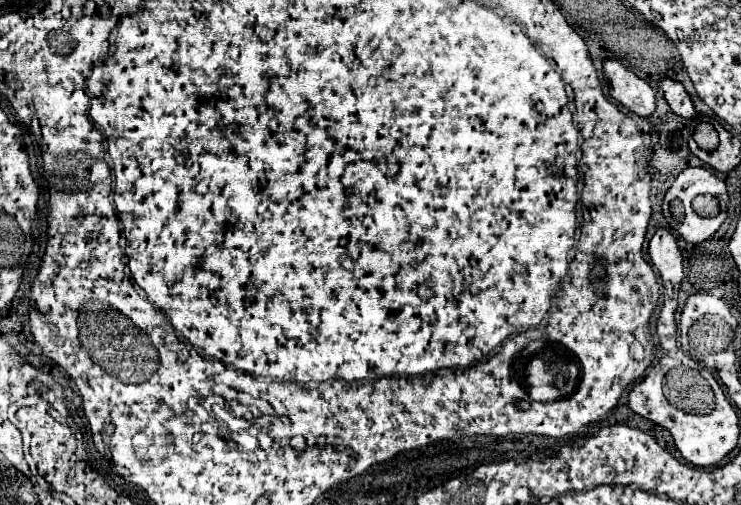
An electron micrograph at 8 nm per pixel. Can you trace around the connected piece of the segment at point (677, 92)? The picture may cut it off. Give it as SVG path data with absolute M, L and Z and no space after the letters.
M662 79L660 89L664 91L664 97L666 97L670 109L672 109L676 115L680 115L680 117L686 119L686 121L692 121L692 119L698 119L698 117L700 117L700 113L698 113L698 111L694 109L694 105L692 105L690 95L686 93L686 89L684 89L678 81Z

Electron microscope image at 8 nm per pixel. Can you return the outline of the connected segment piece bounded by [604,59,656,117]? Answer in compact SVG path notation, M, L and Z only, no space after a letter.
M618 61L604 63L604 77L610 85L610 95L626 109L634 111L640 117L650 117L656 111L656 95L652 87L636 77L632 71L622 67Z

